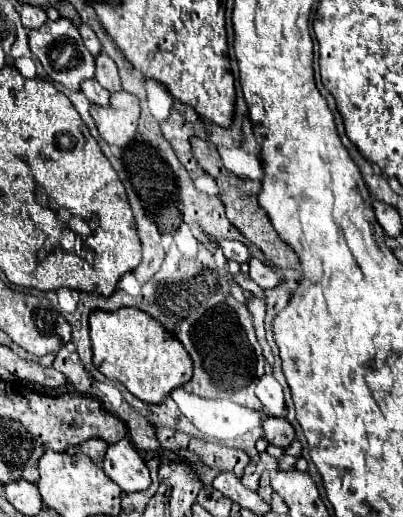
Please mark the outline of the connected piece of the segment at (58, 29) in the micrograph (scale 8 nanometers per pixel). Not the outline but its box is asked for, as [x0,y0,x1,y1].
[28,17,96,91]

